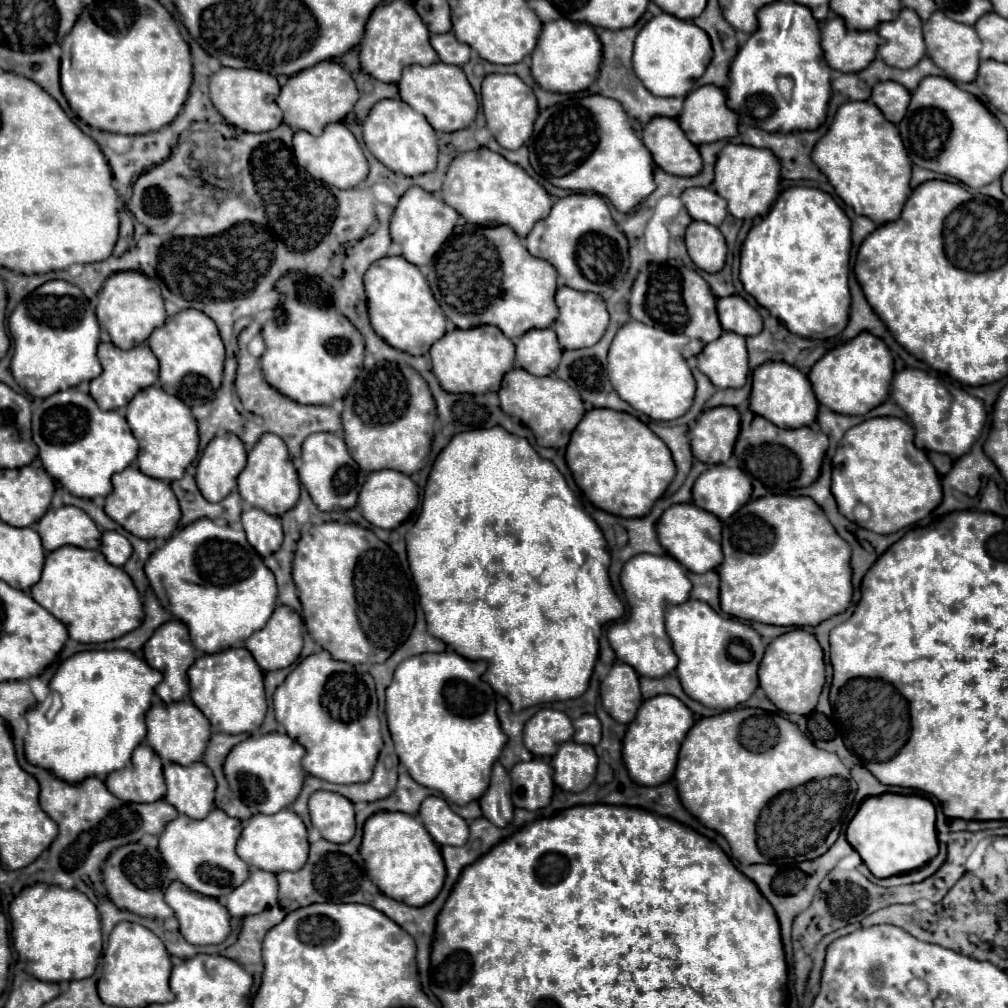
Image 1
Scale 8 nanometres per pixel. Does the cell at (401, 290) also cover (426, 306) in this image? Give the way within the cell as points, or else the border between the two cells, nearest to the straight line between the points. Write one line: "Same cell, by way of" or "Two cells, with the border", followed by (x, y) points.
Same cell, by way of (428, 301)

